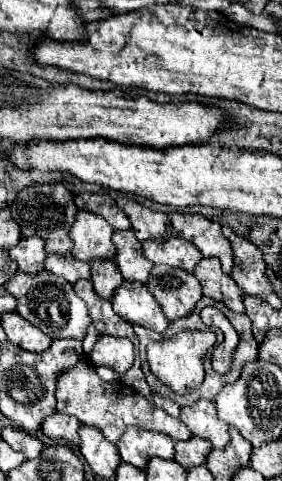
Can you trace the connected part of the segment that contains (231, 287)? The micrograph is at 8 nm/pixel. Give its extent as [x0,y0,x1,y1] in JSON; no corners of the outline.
[193,258,245,314]

